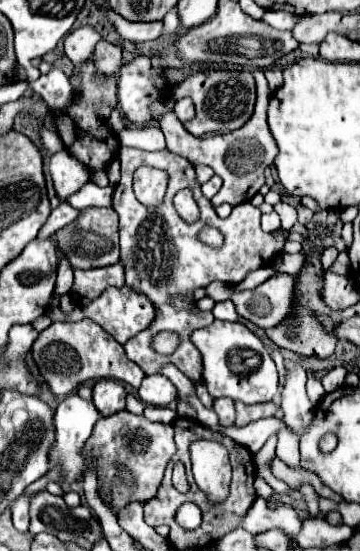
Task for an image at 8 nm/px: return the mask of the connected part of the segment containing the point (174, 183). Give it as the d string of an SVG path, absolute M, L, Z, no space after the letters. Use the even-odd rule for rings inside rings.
M121 148L121 180L113 192L113 210L119 214L119 236L121 236L121 262L125 266L125 282L127 286L143 292L155 306L157 316L149 328L139 332L133 340L127 340L125 352L129 360L133 360L145 374L157 374L159 368L165 362L173 362L185 376L191 380L201 378L201 354L197 352L197 346L191 344L191 334L197 328L209 326L213 316L209 312L199 312L193 302L189 300L189 294L195 288L205 288L213 280L221 280L225 284L243 282L249 270L257 270L261 266L271 264L271 260L283 252L283 246L287 242L287 236L283 230L279 232L263 232L259 226L261 212L251 202L241 202L235 206L233 214L227 218L219 218L213 210L213 204L201 194L201 188L195 182L195 170L189 160L183 156L177 156L173 152L159 150L159 152L145 152L137 148ZM139 166L153 166L163 168L169 172L169 188L165 194L165 200L157 208L143 206L131 188L133 172ZM191 188L195 194L195 202L201 210L201 216L197 222L189 224L185 222L175 206L173 196L183 190ZM213 224L219 228L225 236L225 246L215 250L209 246L203 246L197 240L197 232L205 226ZM159 332L175 332L181 342L173 354L159 354L153 348L153 336Z

